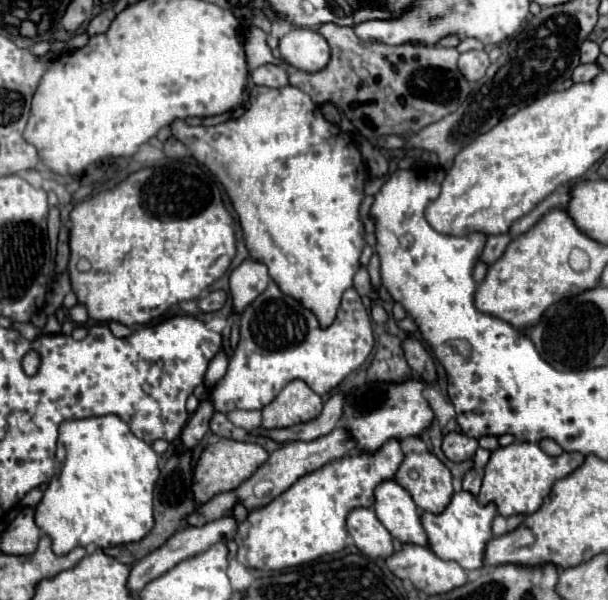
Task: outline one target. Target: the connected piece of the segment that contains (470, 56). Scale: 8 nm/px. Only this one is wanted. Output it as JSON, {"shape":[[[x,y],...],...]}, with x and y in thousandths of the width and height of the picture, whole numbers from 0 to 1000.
{"shape":[[[775,83],[775,87],[762,87],[755,93],[752,107],[768,137],[785,137],[804,113],[804,93],[801,93],[801,87]]]}

